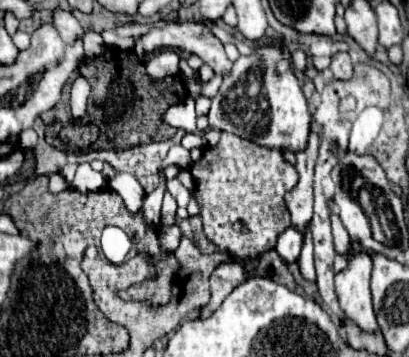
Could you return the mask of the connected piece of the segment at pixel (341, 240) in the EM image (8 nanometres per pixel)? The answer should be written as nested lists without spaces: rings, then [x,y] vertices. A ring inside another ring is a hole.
[[[332,213],[330,221],[332,221],[332,235],[334,235],[334,245],[336,245],[336,251],[338,251],[338,253],[348,251],[348,247],[350,247],[350,237],[348,237],[348,231],[344,229],[344,225],[342,225],[340,217],[338,217],[336,213]]]

